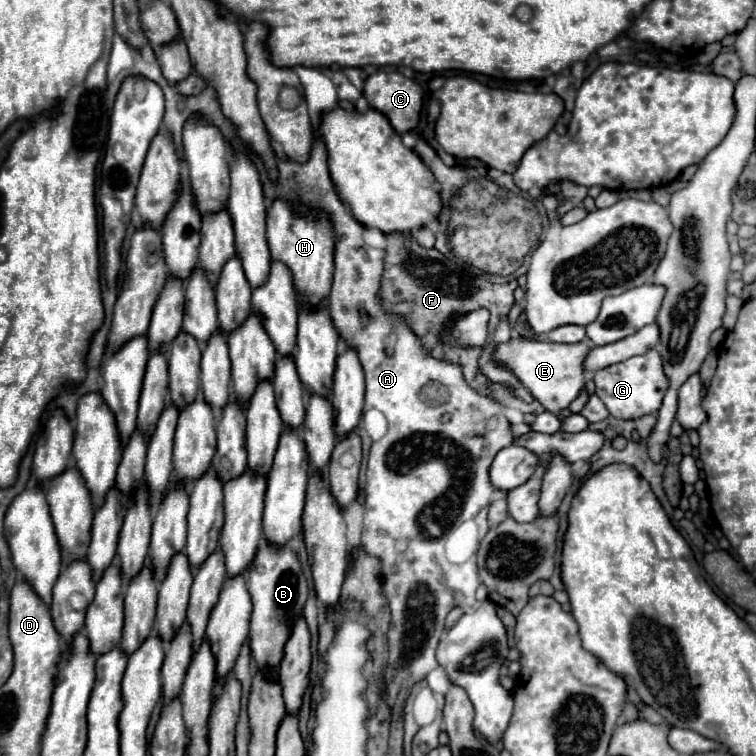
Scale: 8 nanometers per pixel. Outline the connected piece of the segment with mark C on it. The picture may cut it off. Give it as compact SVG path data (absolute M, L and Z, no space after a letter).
M378 71L364 83L364 97L370 107L384 113L402 135L418 125L423 108L422 87L398 71Z

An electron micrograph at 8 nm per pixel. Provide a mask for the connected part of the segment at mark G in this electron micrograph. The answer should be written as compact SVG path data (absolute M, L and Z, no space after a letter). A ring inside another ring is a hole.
M650 349L644 355L636 355L630 357L628 361L596 371L594 383L596 383L596 395L602 399L610 415L614 415L616 419L640 419L644 415L656 413L668 389L668 377L664 377L662 357L656 349Z

